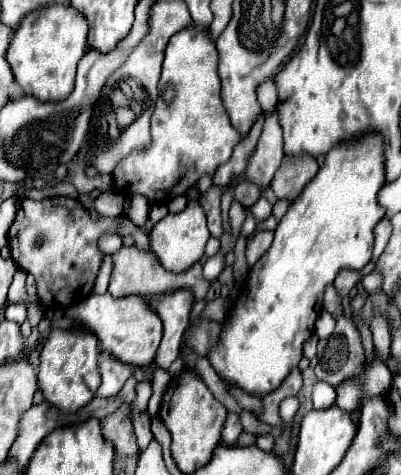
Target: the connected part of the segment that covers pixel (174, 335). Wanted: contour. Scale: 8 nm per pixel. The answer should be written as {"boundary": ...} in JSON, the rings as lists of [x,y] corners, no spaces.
{"boundary":[[[178,289],[172,293],[164,293],[156,313],[164,323],[162,343],[156,351],[156,365],[168,369],[180,355],[180,345],[184,337],[184,329],[188,327],[190,309],[194,303],[194,295],[190,289]]]}

